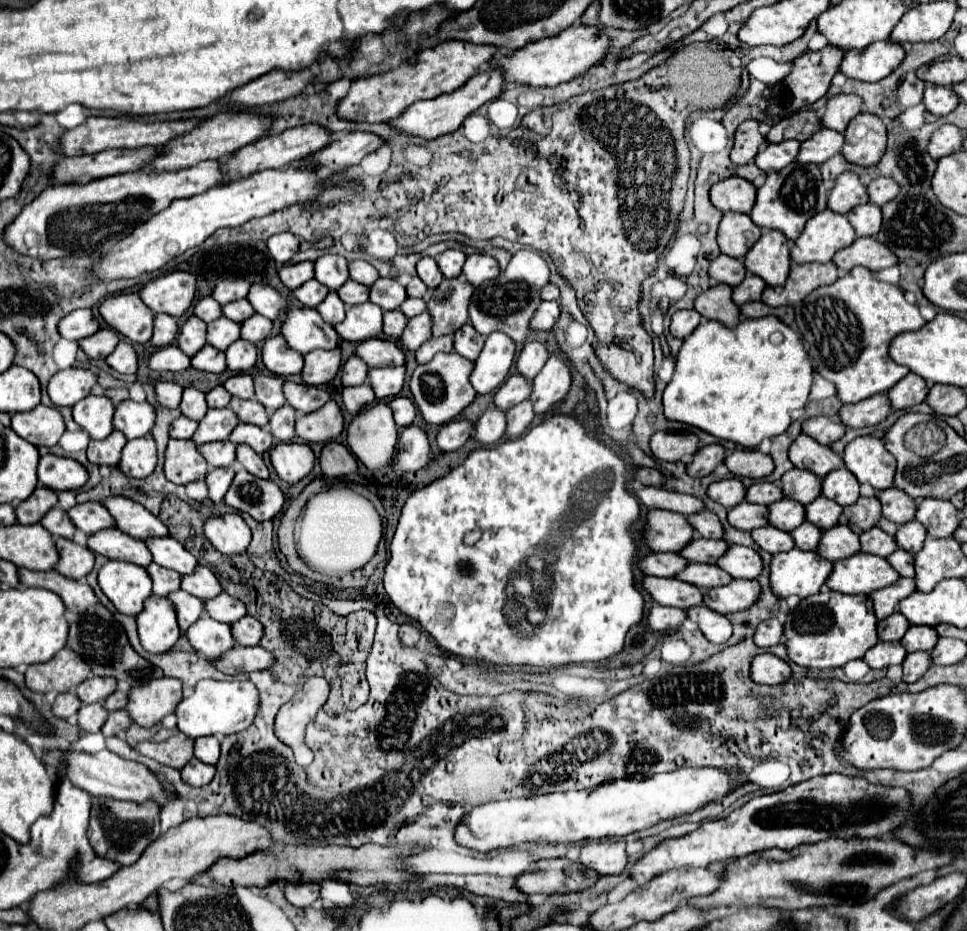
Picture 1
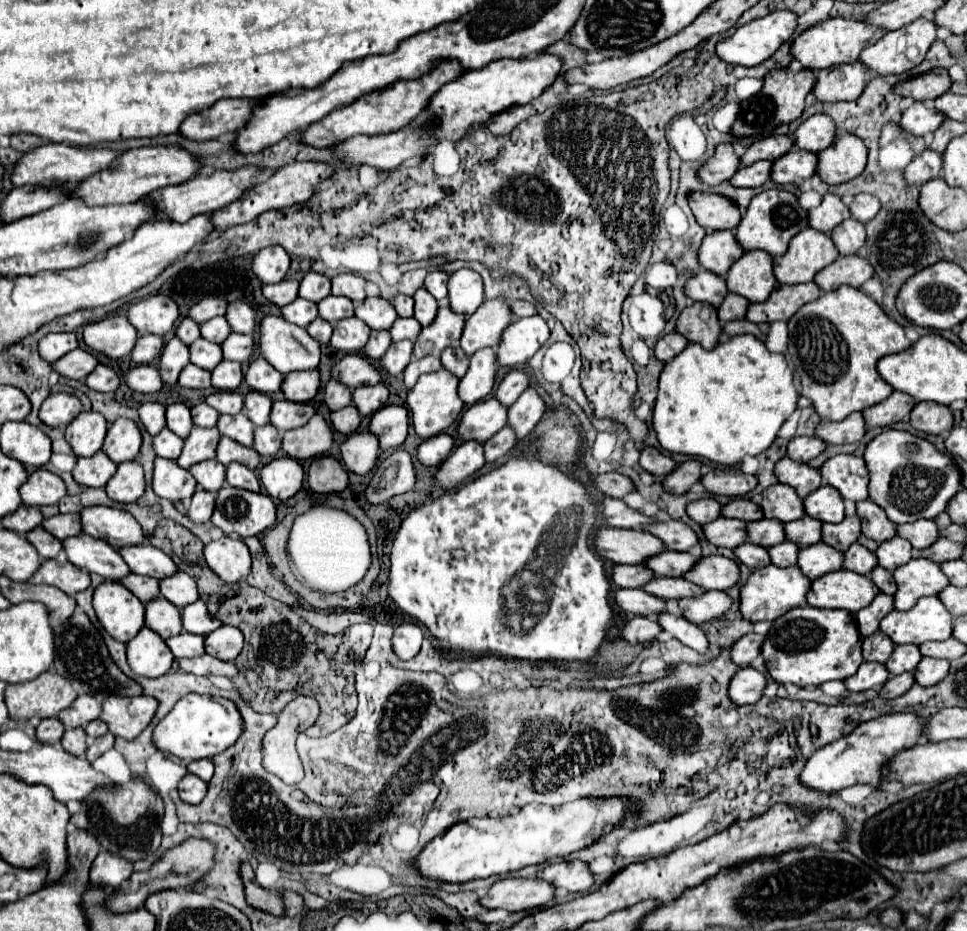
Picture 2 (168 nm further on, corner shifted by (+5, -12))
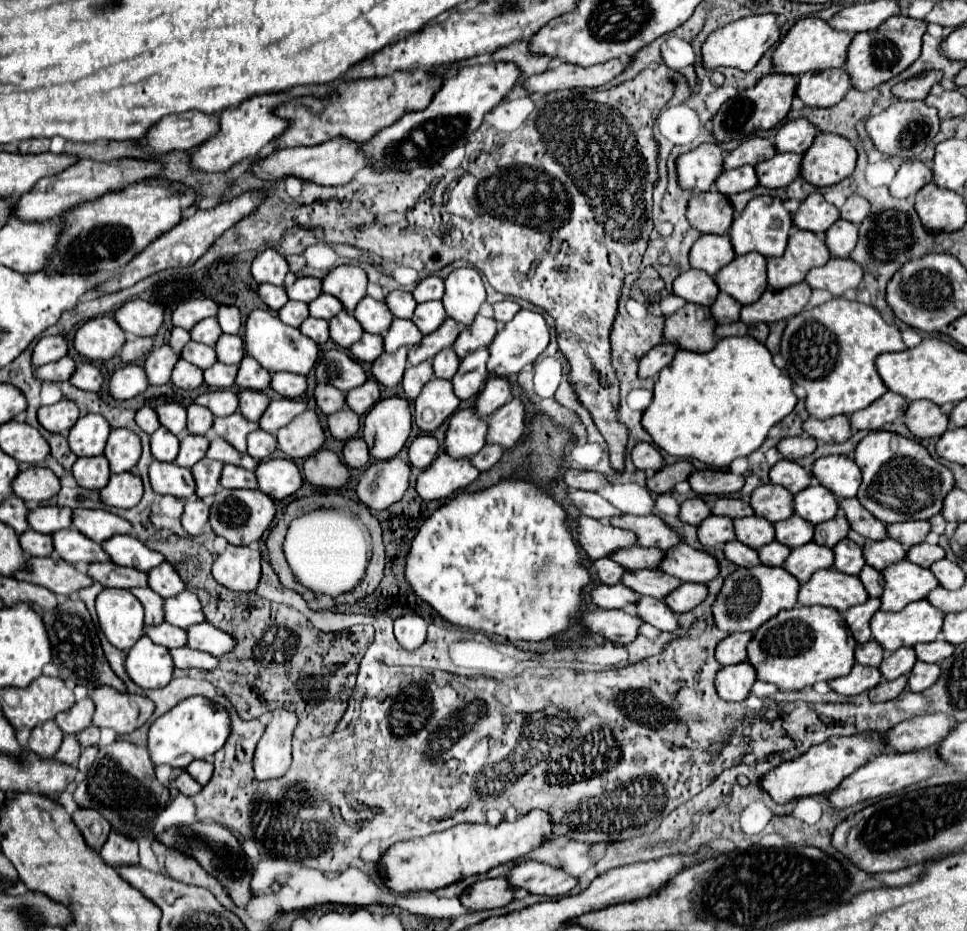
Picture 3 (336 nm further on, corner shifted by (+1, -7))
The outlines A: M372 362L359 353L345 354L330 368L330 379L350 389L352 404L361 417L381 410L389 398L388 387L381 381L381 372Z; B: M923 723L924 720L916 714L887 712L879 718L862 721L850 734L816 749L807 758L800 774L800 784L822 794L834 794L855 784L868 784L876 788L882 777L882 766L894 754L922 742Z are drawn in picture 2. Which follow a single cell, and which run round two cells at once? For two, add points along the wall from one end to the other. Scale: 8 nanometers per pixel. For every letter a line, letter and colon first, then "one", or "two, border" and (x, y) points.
A: two, border (380, 382), (374, 385), (361, 385), (350, 390)
B: one

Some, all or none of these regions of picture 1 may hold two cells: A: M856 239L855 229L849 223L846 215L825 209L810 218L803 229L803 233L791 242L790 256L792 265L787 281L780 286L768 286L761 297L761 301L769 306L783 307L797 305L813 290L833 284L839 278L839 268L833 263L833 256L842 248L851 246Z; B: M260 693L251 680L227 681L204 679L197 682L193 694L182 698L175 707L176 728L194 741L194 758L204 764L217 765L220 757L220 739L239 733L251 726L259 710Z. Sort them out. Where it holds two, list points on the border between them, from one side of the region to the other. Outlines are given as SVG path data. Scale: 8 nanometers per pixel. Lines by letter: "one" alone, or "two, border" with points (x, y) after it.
A: two, border (792, 261), (797, 263), (831, 261)
B: two, border (220, 738), (218, 736), (200, 736), (193, 740)

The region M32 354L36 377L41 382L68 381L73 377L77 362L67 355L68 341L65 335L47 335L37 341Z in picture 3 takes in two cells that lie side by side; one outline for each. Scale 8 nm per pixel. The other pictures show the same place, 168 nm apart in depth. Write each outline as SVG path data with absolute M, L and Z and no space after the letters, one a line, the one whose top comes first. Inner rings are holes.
M47 335L37 341L32 354L36 368L62 359L68 353L68 341L65 335Z
M67 355L54 361L41 365L36 369L36 377L41 382L51 381L60 382L68 381L70 377L73 377L74 371L76 371L77 362Z

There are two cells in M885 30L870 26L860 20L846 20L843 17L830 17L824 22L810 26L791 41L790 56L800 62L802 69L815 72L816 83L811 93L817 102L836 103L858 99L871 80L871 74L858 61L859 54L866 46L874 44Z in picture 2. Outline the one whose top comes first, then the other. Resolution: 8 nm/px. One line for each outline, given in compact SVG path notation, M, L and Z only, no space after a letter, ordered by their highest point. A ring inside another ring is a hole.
M830 17L824 22L810 26L791 41L790 56L800 62L802 69L817 70L830 69L832 66L853 64L858 61L859 54L865 50L866 46L874 44L885 30L877 26L870 26L860 20L846 20L843 17Z
M859 61L832 66L815 72L816 83L811 93L821 103L852 101L859 98L871 77L870 71Z

